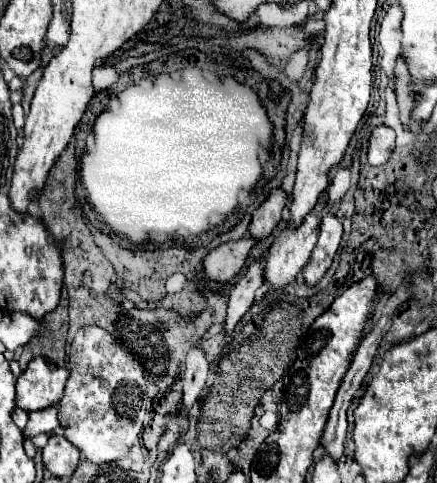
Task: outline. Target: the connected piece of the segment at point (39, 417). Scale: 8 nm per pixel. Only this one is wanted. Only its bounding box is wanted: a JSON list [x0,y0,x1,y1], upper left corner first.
[24,405,60,437]

